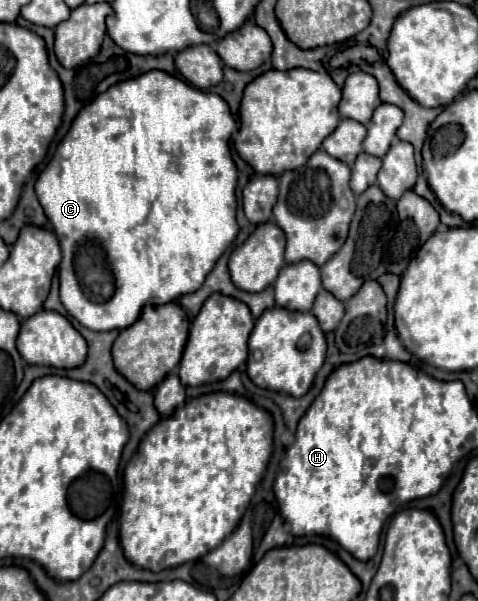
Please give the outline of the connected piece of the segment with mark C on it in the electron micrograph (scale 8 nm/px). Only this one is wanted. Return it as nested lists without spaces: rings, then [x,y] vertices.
[[[149,71],[135,79],[127,79],[109,87],[105,93],[97,95],[93,103],[83,107],[79,115],[73,119],[69,133],[65,135],[61,147],[57,149],[51,163],[39,175],[35,183],[37,199],[53,225],[53,231],[61,243],[63,259],[59,265],[59,281],[61,281],[61,303],[63,307],[87,329],[91,331],[111,331],[111,329],[125,329],[135,323],[147,305],[163,305],[169,301],[179,299],[179,295],[187,295],[197,291],[203,285],[203,279],[215,267],[217,259],[225,253],[225,249],[237,237],[237,167],[231,159],[229,151],[229,137],[235,129],[233,115],[229,105],[215,93],[201,91],[191,87],[189,83],[165,73],[165,71]]]

